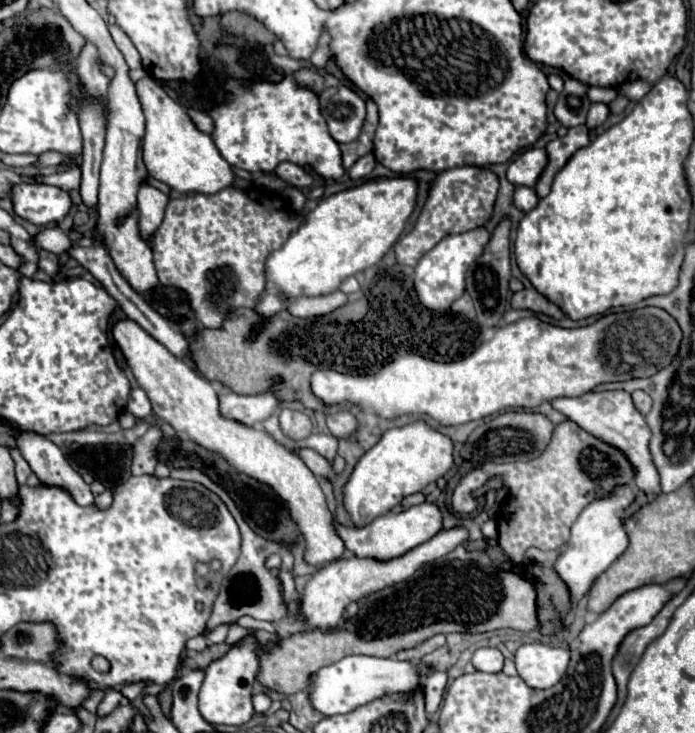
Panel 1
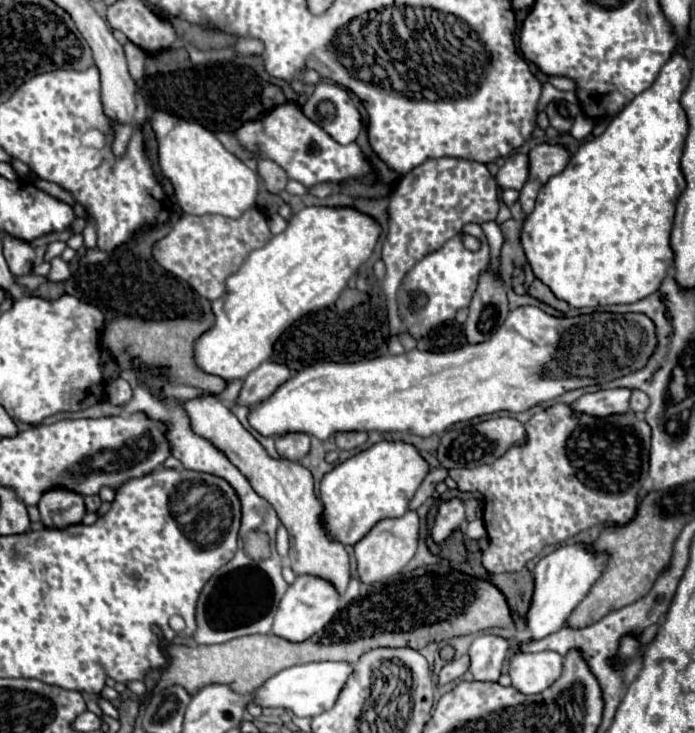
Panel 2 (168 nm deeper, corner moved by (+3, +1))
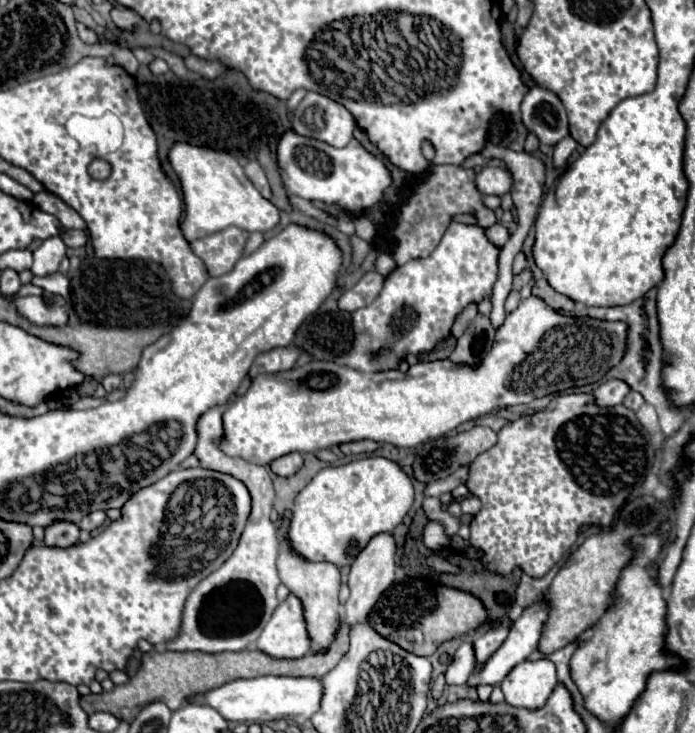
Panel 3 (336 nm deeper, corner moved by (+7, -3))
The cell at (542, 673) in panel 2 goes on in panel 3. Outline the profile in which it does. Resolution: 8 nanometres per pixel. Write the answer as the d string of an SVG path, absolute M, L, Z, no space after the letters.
M547 658L517 664L501 682L505 702L515 708L539 710L557 686L555 666Z

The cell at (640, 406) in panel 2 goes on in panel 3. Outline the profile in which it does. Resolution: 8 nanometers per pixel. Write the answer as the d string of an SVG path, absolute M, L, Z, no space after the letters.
M631 390L627 396L625 396L625 400L623 400L623 406L627 406L629 410L639 410L641 406L643 406L643 396L639 394L639 392L635 392L635 390Z

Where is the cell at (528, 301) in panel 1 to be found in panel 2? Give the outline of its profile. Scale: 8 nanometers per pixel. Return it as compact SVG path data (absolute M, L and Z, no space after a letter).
M533 280L533 284L529 286L529 296L537 298L539 302L543 302L543 304L559 310L559 312L567 312L569 310L569 304L559 300L559 298L555 298L555 294L541 280Z

